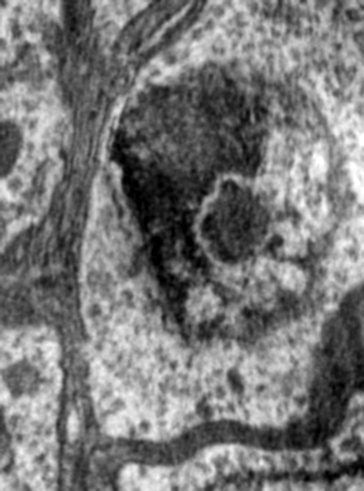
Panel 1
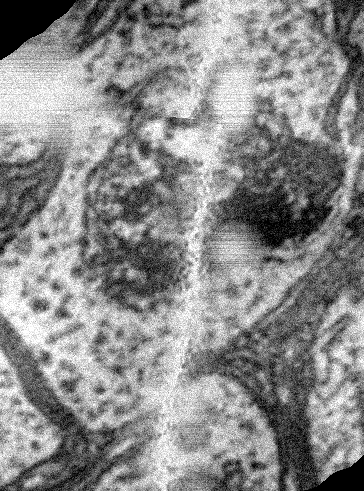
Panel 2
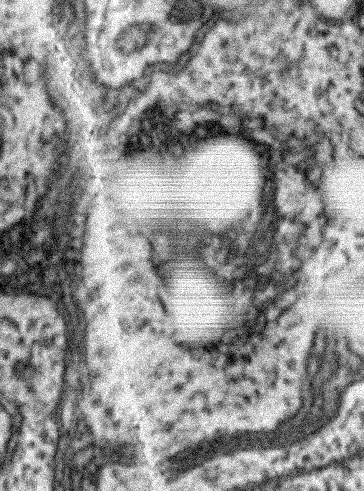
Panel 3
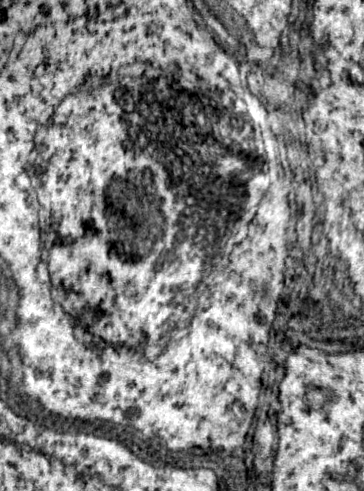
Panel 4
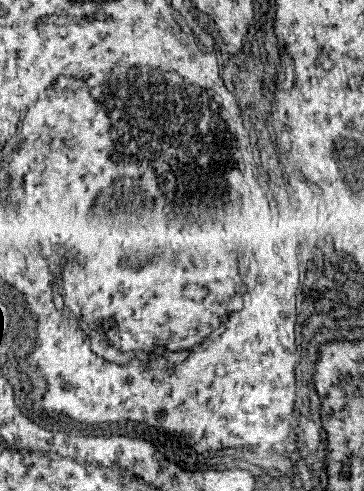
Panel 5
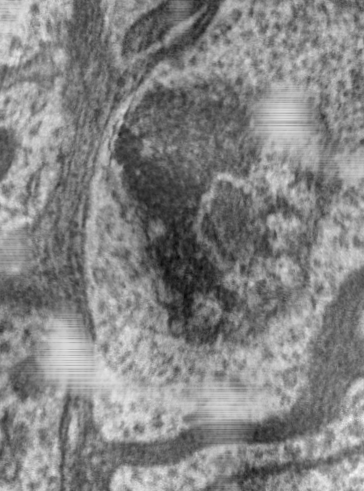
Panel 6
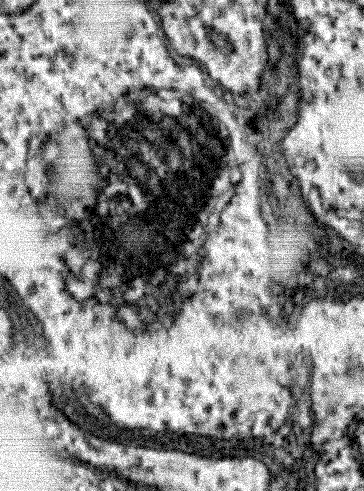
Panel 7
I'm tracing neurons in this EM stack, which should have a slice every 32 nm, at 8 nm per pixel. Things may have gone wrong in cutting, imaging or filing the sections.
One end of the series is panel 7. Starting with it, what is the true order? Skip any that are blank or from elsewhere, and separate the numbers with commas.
7, 3, 2, 6, 1, 4, 5

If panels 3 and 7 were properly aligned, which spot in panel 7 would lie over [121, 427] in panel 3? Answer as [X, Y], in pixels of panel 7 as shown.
[247, 425]

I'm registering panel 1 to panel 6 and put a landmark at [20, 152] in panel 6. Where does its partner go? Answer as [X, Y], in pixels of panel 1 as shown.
[23, 146]

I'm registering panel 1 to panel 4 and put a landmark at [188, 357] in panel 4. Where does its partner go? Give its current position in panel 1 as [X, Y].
[161, 354]

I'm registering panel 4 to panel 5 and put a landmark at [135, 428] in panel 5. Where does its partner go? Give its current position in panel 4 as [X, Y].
[101, 426]

